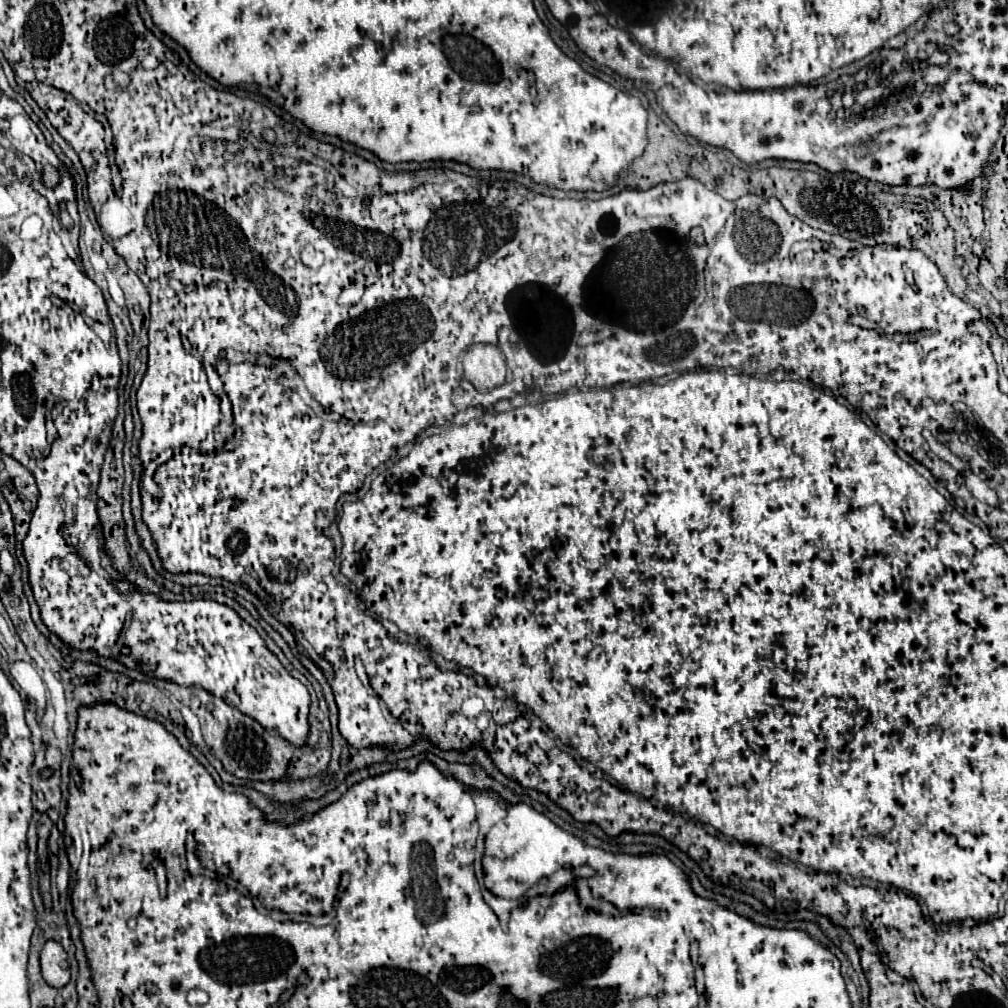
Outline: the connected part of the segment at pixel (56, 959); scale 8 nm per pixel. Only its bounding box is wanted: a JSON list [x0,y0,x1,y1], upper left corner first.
[41,940,71,988]

